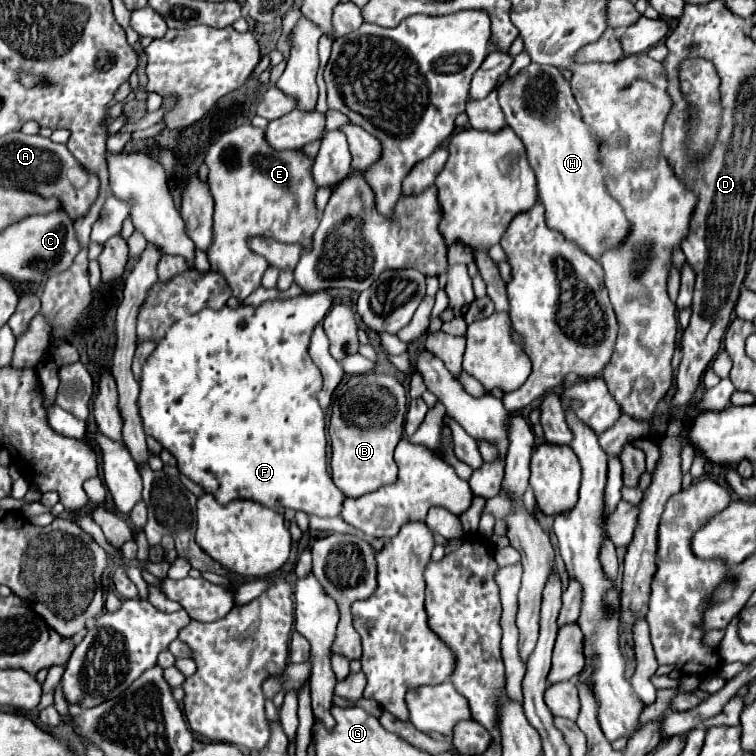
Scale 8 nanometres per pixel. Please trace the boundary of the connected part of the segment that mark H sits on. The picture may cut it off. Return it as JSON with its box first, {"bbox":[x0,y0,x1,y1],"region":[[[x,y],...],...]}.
{"bbox":[498,64,630,260],"region":[[[530,64],[522,68],[510,82],[504,82],[502,86],[498,86],[498,100],[504,110],[506,124],[520,136],[520,140],[526,146],[528,162],[538,180],[538,198],[546,208],[548,228],[562,232],[562,236],[578,244],[582,252],[586,252],[594,260],[600,260],[600,256],[606,250],[618,248],[630,232],[630,222],[624,216],[624,210],[620,208],[620,204],[606,188],[606,168],[598,158],[598,144],[590,134],[588,124],[584,124],[580,116],[576,98],[572,96],[570,82],[554,66]]]}

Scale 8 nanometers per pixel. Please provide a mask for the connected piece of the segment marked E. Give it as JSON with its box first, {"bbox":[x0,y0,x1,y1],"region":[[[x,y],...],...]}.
{"bbox":[206,124,320,302],"region":[[[242,124],[212,144],[206,164],[210,168],[208,184],[216,202],[212,226],[214,240],[206,256],[210,268],[224,274],[232,294],[242,302],[260,286],[262,274],[268,268],[268,262],[250,250],[248,240],[252,236],[300,244],[306,252],[312,248],[312,236],[320,224],[314,202],[318,190],[312,180],[314,158],[308,158],[302,150],[276,152],[266,144],[264,128]]]}

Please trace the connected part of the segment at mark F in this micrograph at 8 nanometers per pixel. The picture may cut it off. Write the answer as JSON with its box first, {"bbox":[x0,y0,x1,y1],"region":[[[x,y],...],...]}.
{"bbox":[138,290,346,518],"region":[[[322,290],[322,292],[302,294],[302,296],[286,298],[286,300],[268,300],[256,308],[242,304],[238,308],[224,306],[222,310],[204,310],[204,312],[186,316],[184,320],[176,322],[166,332],[166,338],[156,346],[156,350],[146,360],[144,372],[142,372],[142,382],[140,382],[140,400],[138,400],[146,434],[154,436],[166,450],[170,450],[170,454],[178,460],[180,472],[186,474],[196,484],[200,484],[206,492],[212,492],[220,504],[228,504],[230,500],[246,498],[246,500],[260,502],[262,506],[268,506],[274,510],[292,508],[292,510],[302,510],[306,514],[316,514],[320,518],[340,516],[340,508],[342,508],[346,496],[336,488],[336,484],[332,482],[328,468],[326,468],[326,428],[324,428],[324,412],[318,404],[318,392],[322,390],[322,376],[308,354],[312,328],[324,320],[330,306],[332,306],[332,298],[328,292]]]}

